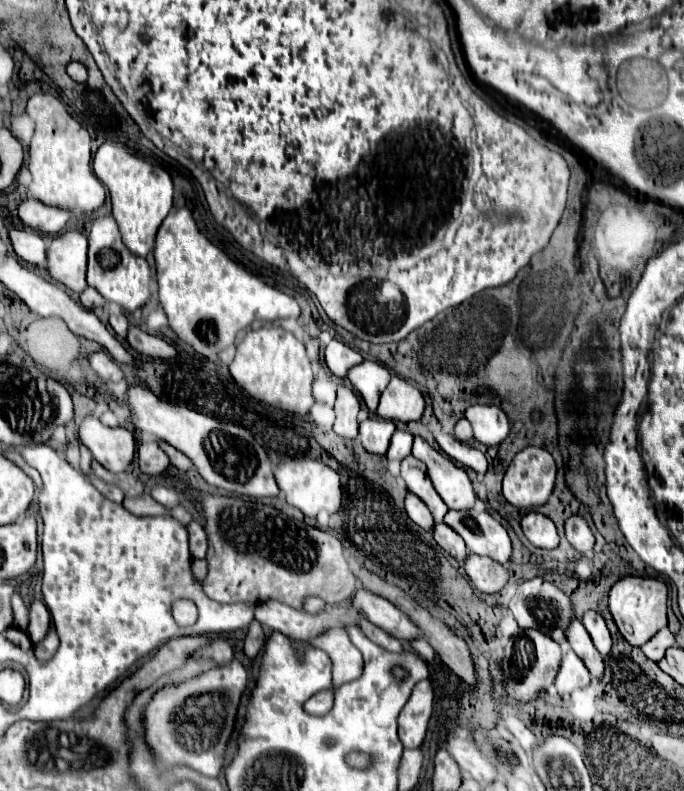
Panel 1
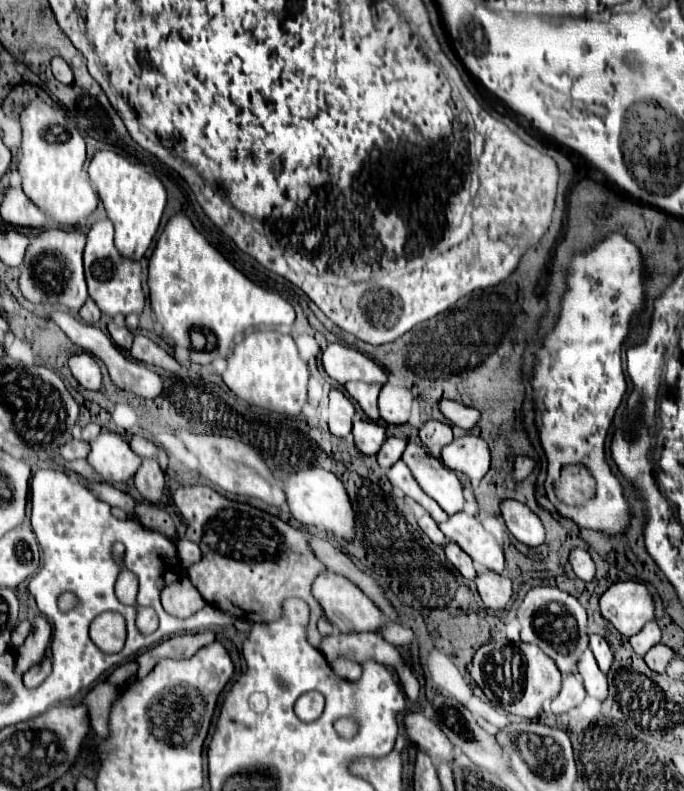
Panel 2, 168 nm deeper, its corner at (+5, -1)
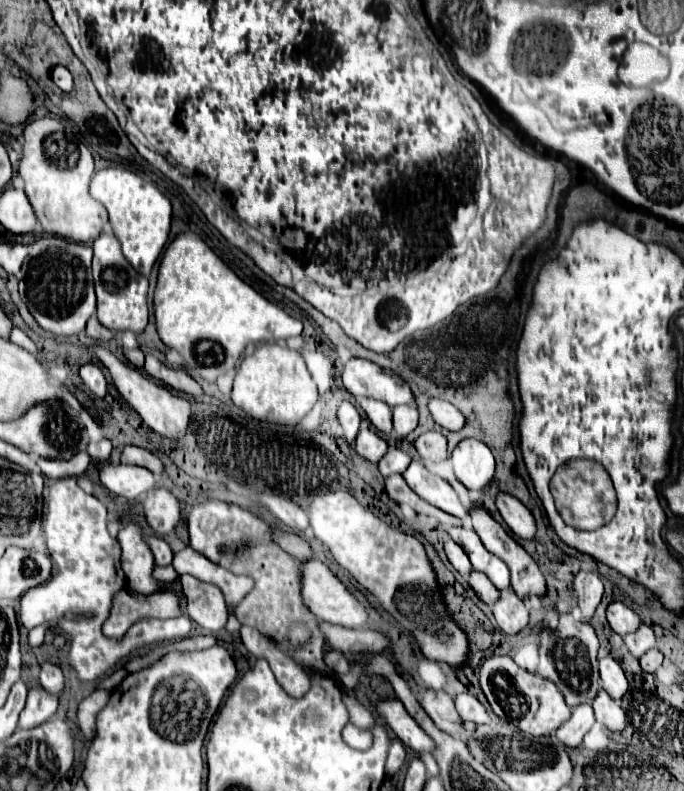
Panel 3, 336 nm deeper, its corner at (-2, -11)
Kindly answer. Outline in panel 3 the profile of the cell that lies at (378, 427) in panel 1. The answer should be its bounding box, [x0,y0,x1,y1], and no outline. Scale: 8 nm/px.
[356,429,388,463]

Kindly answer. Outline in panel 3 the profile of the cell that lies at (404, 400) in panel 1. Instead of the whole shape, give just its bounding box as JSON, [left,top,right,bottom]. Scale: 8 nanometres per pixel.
[392,405,418,437]

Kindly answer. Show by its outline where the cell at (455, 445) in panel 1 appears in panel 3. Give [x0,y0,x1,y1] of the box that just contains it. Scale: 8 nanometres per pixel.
[452,439,494,491]

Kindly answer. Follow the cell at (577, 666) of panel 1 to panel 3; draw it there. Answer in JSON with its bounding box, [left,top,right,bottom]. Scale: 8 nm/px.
[556,703,594,747]

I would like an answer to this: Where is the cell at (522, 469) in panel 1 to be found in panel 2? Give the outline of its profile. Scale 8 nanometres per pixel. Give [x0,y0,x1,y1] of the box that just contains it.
[515,457,533,481]

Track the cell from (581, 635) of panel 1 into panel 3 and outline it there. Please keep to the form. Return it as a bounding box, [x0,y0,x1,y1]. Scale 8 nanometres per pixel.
[592,689,626,731]

